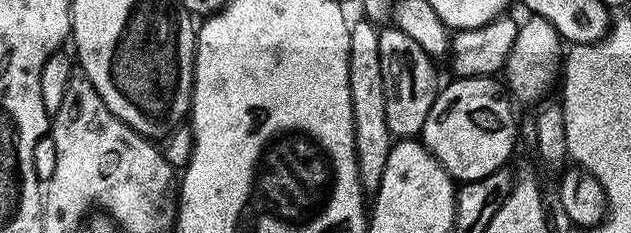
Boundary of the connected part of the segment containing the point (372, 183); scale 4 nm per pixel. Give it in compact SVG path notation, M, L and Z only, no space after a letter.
M367 19L353 20L350 25L350 59L348 82L350 103L354 115L354 139L356 158L360 168L360 182L365 190L374 191L380 186L382 171L386 167L386 155L390 155L394 138L386 127L386 86L382 84L382 59L378 52L380 29Z

